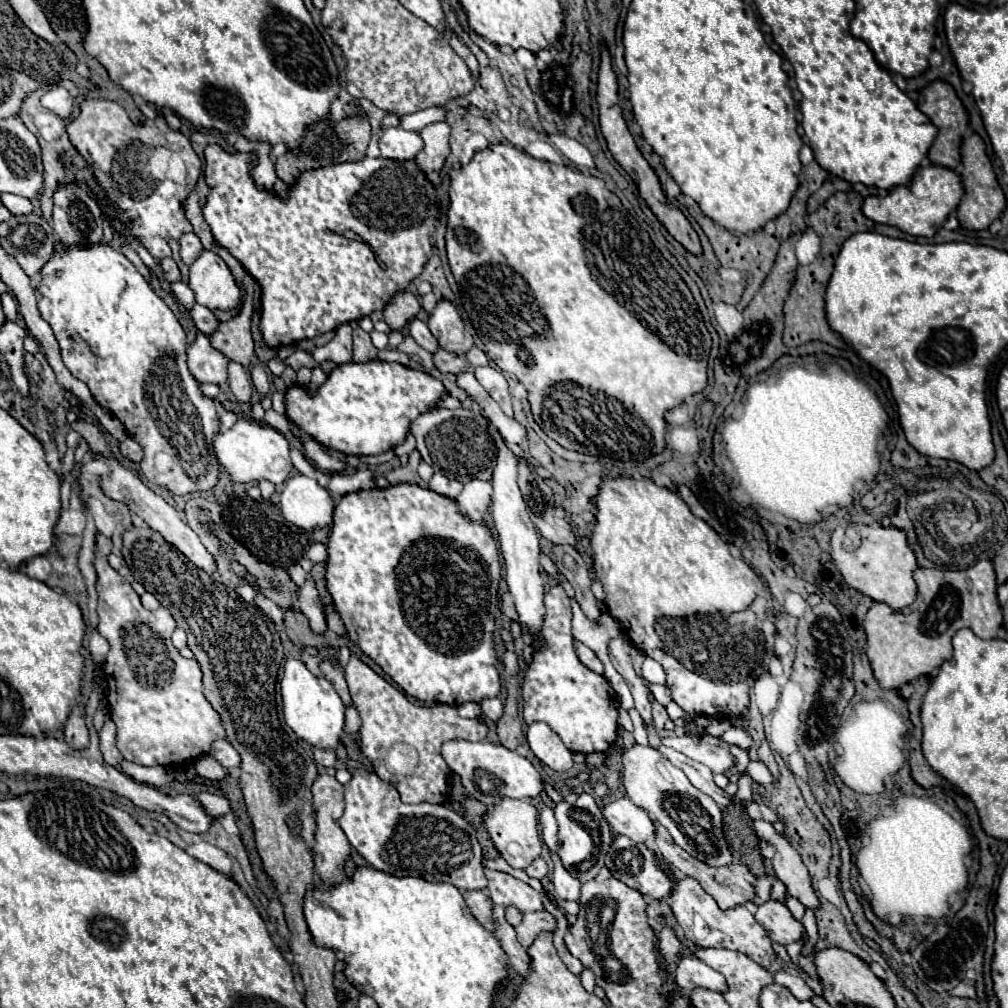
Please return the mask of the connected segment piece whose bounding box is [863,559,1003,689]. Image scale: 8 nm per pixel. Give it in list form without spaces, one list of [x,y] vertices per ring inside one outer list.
[[[981,559],[963,571],[917,569],[915,581],[919,587],[915,605],[903,607],[901,613],[887,603],[877,603],[867,611],[863,623],[867,633],[867,657],[883,689],[897,689],[921,675],[933,675],[943,661],[951,659],[951,639],[959,629],[969,627],[977,637],[993,639],[1003,625],[991,561]]]

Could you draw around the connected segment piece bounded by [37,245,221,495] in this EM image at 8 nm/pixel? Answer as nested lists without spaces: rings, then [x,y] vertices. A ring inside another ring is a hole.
[[[111,245],[75,247],[67,249],[67,253],[55,251],[43,267],[41,277],[37,285],[41,295],[39,311],[61,345],[67,369],[85,381],[99,405],[123,421],[127,435],[143,445],[145,459],[139,467],[147,481],[173,495],[211,491],[221,475],[221,465],[213,449],[213,439],[219,433],[219,415],[215,401],[203,395],[201,383],[187,369],[187,339],[173,311],[151,289],[135,265]],[[55,271],[61,271],[61,277]]]

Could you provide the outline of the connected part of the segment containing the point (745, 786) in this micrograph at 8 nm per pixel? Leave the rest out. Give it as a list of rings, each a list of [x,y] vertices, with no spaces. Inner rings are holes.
[[[747,771],[741,773],[741,777],[737,781],[737,793],[735,793],[733,801],[741,803],[741,805],[749,805],[751,803],[751,785],[753,785],[751,775]]]

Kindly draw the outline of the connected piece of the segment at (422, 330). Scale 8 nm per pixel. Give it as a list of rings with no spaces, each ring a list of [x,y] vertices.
[[[413,319],[413,321],[409,323],[409,335],[411,335],[423,349],[427,349],[427,351],[431,351],[431,353],[439,351],[439,341],[435,339],[435,335],[429,331],[429,327],[427,327],[423,321]]]

